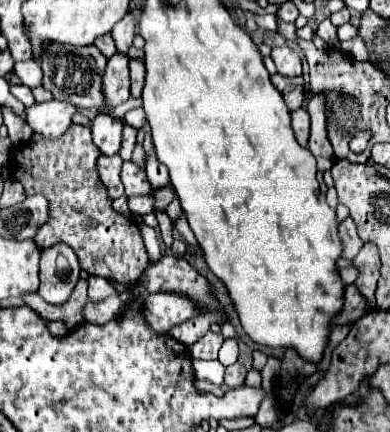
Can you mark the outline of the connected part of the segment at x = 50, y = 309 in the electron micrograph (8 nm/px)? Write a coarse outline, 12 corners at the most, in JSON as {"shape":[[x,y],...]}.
{"shape":[[87,281],[63,307],[49,305],[37,293],[23,299],[47,321],[63,321],[69,331],[85,323]]}

